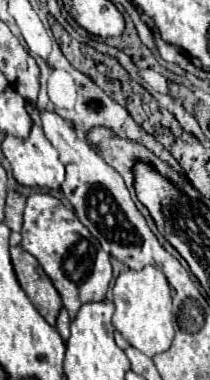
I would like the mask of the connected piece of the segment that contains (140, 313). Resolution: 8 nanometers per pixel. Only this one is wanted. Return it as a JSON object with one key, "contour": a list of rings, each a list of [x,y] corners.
{"contour":[[[144,267],[142,271],[126,271],[114,283],[114,317],[112,325],[122,333],[122,337],[148,357],[164,353],[170,349],[174,339],[174,315],[172,297],[166,277],[156,267]]]}

